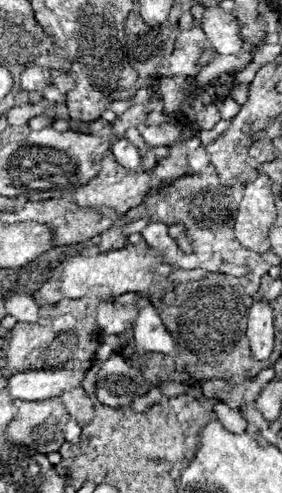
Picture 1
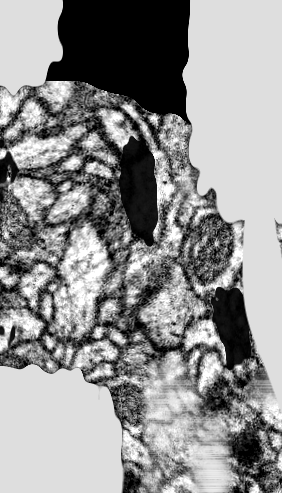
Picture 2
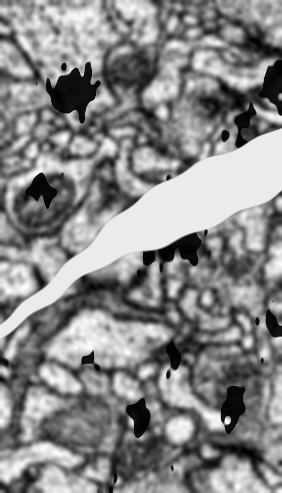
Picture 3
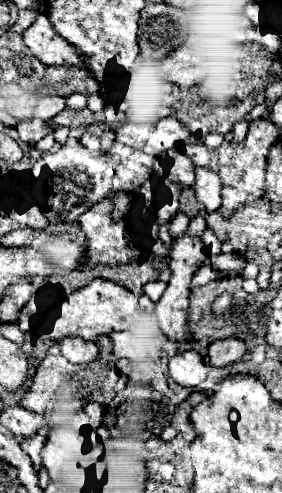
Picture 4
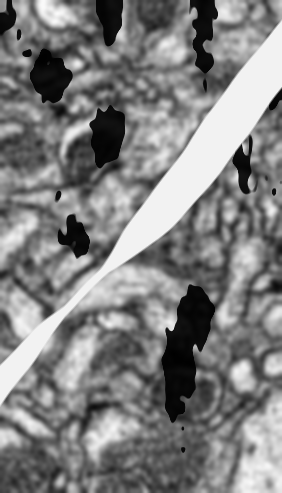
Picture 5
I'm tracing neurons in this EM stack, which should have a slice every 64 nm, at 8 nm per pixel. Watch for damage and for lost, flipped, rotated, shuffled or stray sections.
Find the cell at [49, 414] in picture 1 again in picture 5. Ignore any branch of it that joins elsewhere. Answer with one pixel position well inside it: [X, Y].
[108, 442]

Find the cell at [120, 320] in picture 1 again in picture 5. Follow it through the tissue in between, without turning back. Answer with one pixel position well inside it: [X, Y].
[164, 320]

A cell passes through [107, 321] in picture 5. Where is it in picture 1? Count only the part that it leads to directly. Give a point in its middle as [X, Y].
[22, 307]

